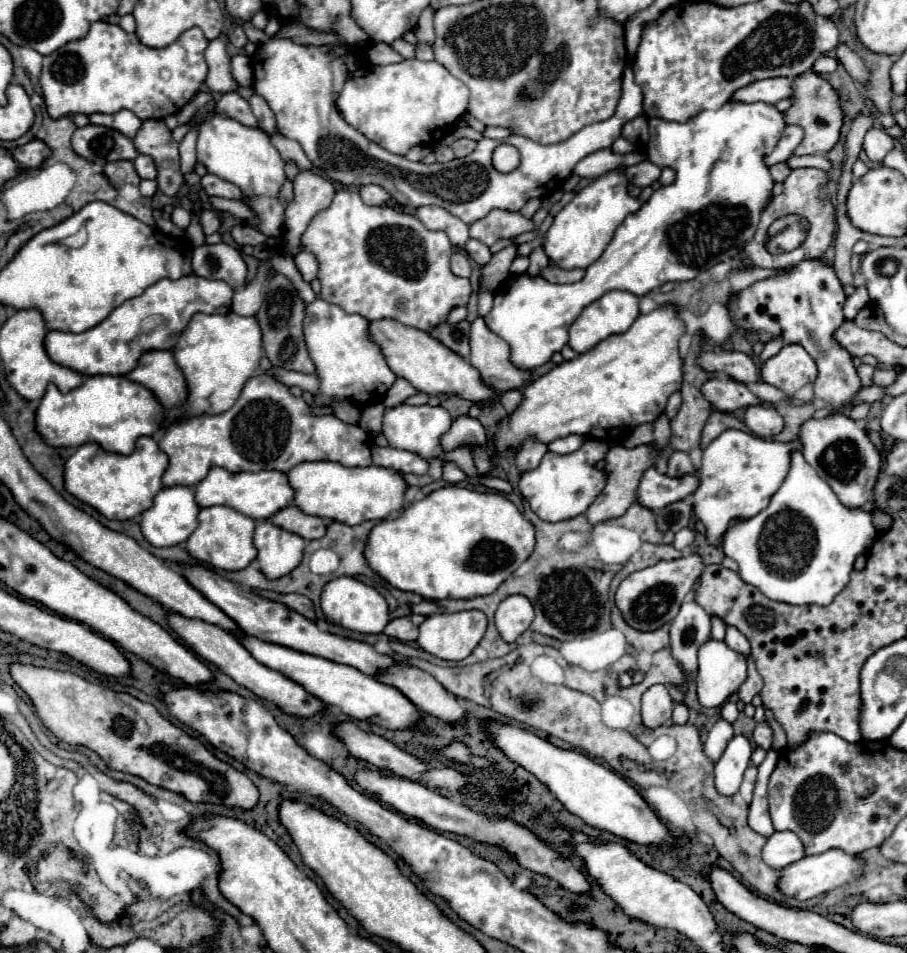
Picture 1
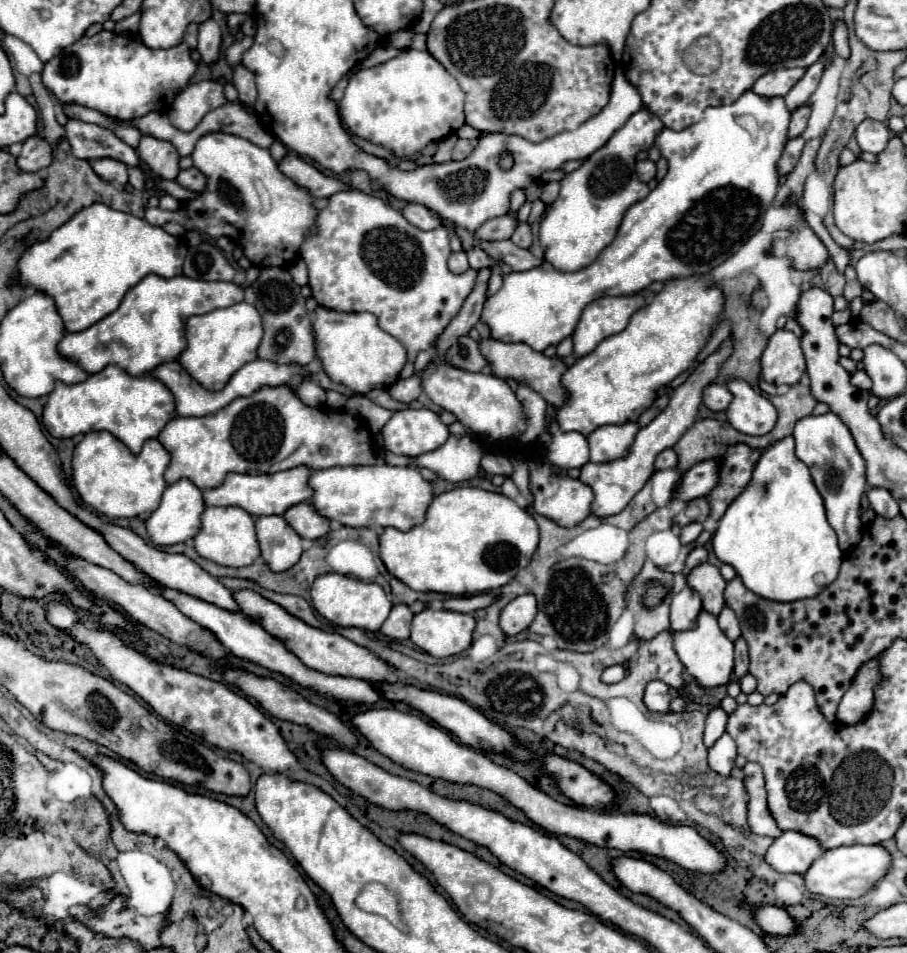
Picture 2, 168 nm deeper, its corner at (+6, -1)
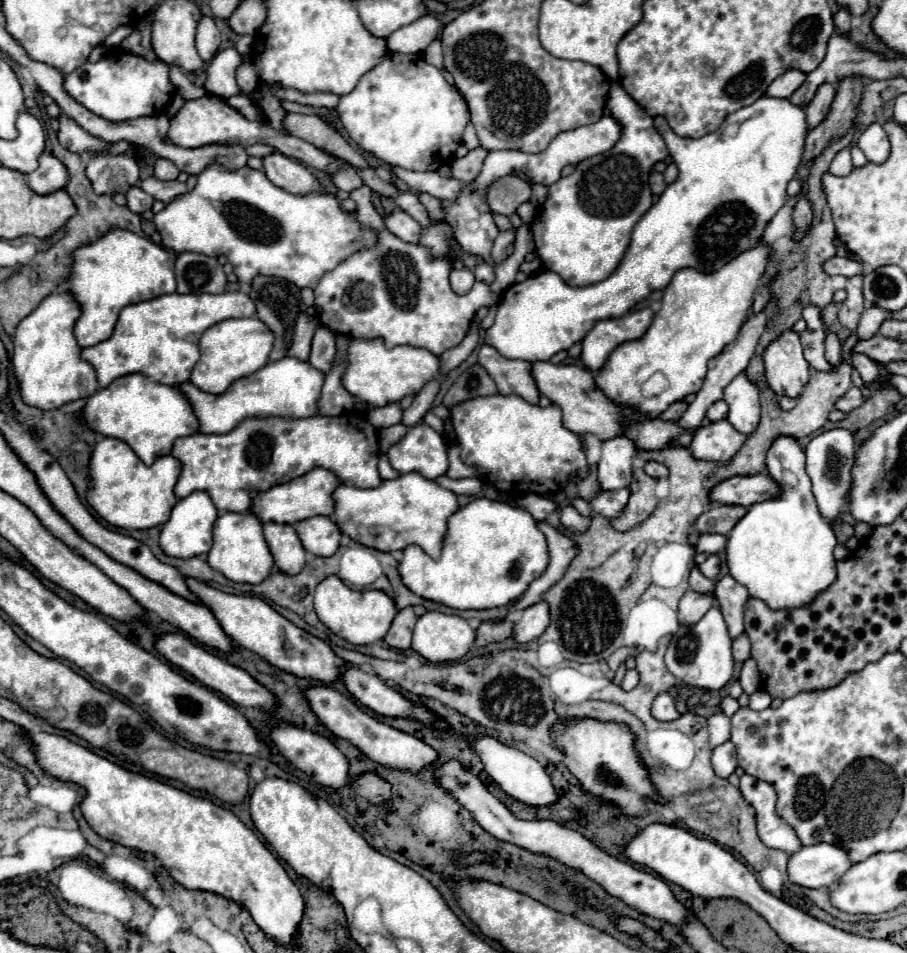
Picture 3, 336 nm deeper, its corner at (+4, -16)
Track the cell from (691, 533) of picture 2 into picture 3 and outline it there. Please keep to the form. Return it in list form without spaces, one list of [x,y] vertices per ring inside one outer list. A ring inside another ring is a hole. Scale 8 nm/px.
[[[702,534],[698,544],[696,544],[696,552],[706,552],[706,554],[718,554],[720,550],[726,548],[728,538],[722,534]]]

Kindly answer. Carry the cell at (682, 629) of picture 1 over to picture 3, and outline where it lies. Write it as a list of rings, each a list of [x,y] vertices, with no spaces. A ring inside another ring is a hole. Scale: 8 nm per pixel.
[[[686,590],[678,606],[678,620],[680,624],[696,624],[696,620],[700,620],[712,606],[714,606],[714,596]]]

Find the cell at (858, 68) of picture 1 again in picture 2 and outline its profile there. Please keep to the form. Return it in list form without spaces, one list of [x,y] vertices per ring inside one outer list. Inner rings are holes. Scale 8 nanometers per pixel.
[[[838,23],[838,25],[836,25],[834,35],[832,35],[832,45],[834,45],[834,51],[836,51],[838,57],[842,57],[842,59],[848,59],[848,57],[850,57],[848,33],[846,33],[846,25],[844,25],[844,23]]]

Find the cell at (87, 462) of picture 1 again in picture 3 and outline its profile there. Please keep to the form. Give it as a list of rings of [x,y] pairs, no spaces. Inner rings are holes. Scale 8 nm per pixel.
[[[102,438],[90,458],[92,488],[88,490],[88,502],[106,522],[124,530],[146,530],[166,524],[178,502],[174,484],[180,470],[182,464],[174,456],[162,456],[156,464],[146,466],[126,442],[118,438]]]

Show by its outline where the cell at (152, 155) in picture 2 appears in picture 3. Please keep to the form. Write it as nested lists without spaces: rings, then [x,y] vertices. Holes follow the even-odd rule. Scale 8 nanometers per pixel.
[[[158,158],[156,164],[154,164],[154,176],[160,178],[160,180],[176,180],[180,174],[180,170],[170,162],[170,160],[164,160],[164,158]]]

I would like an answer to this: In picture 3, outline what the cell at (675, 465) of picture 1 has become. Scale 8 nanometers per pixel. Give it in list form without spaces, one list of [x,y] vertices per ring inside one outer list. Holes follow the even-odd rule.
[[[646,462],[644,472],[648,476],[652,476],[652,478],[666,478],[668,476],[668,468],[664,464],[660,464],[660,462]]]

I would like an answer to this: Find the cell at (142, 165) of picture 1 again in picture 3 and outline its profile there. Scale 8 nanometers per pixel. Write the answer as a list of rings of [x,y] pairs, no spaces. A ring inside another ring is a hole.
[[[134,186],[134,188],[128,190],[126,200],[128,200],[128,208],[130,208],[132,212],[136,212],[136,214],[142,214],[142,212],[150,210],[152,204],[154,204],[154,198],[148,196],[148,194],[146,194],[142,188],[138,188],[138,186]]]

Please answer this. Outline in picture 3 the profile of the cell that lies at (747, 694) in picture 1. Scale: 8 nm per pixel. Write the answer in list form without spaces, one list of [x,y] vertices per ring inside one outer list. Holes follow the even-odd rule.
[[[740,634],[734,642],[732,642],[732,656],[734,660],[738,662],[744,662],[746,658],[750,658],[750,640],[748,640],[748,634]]]

